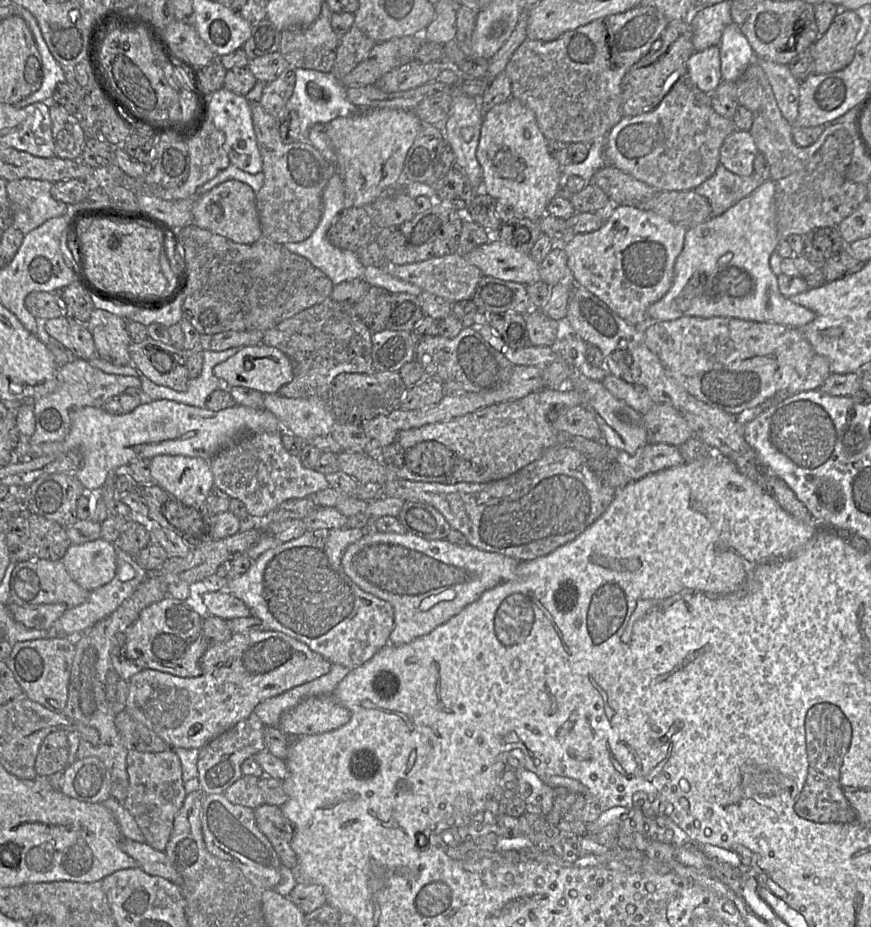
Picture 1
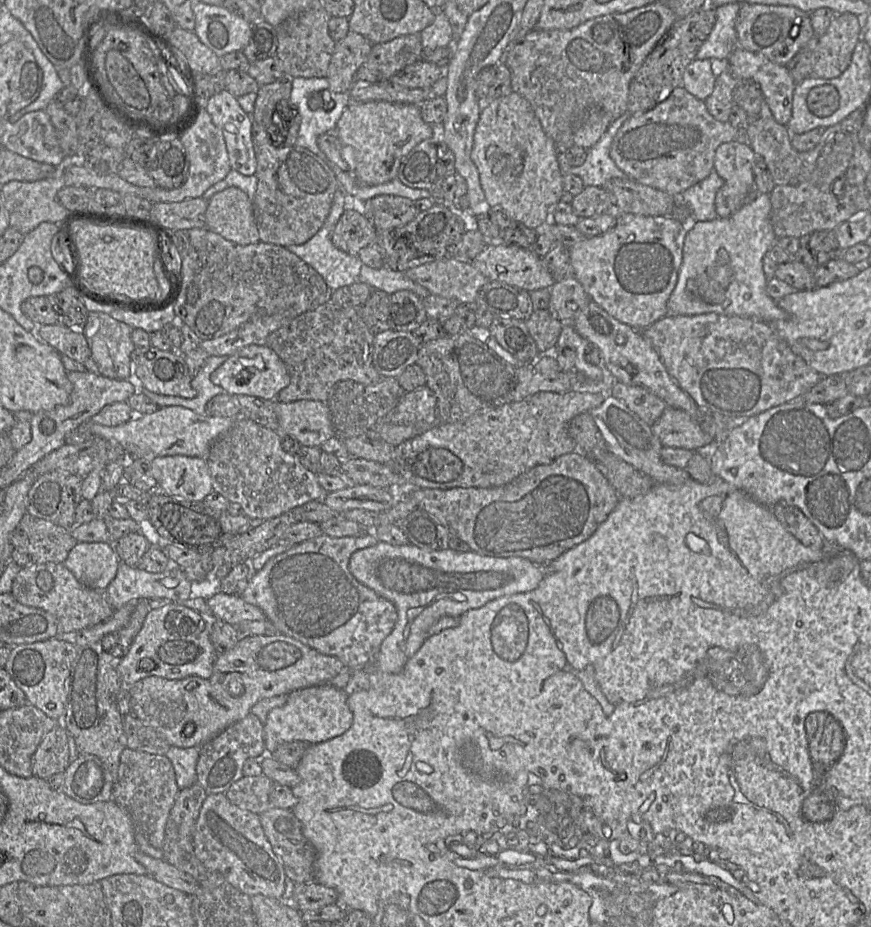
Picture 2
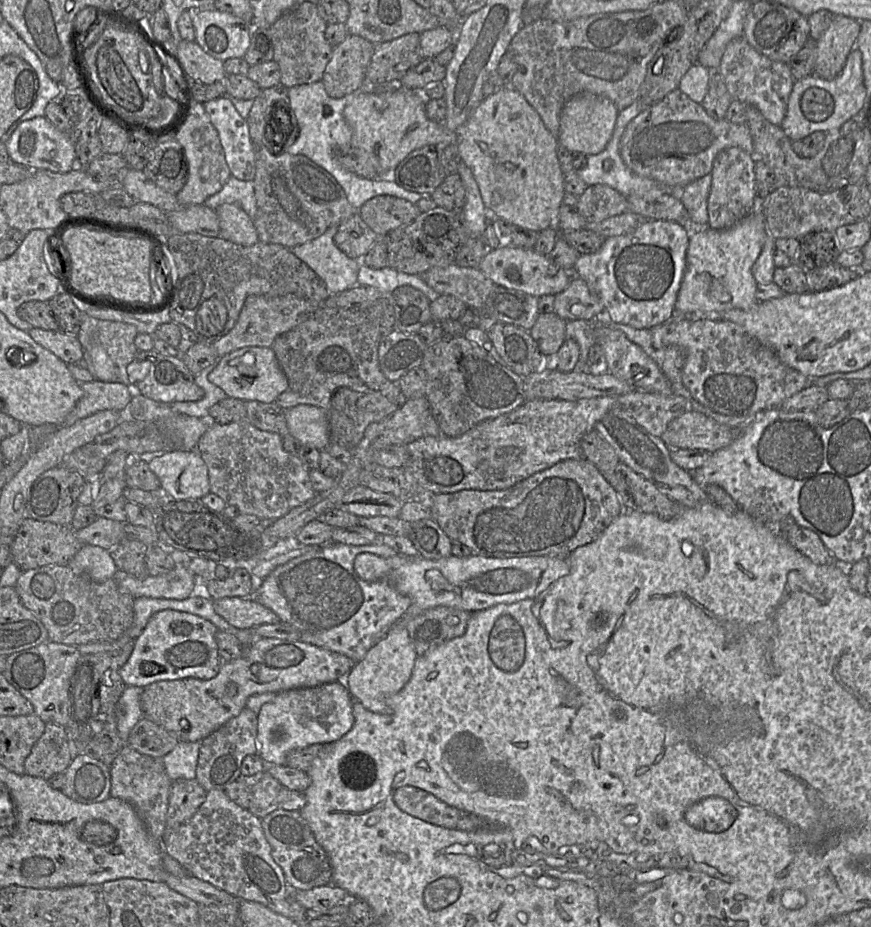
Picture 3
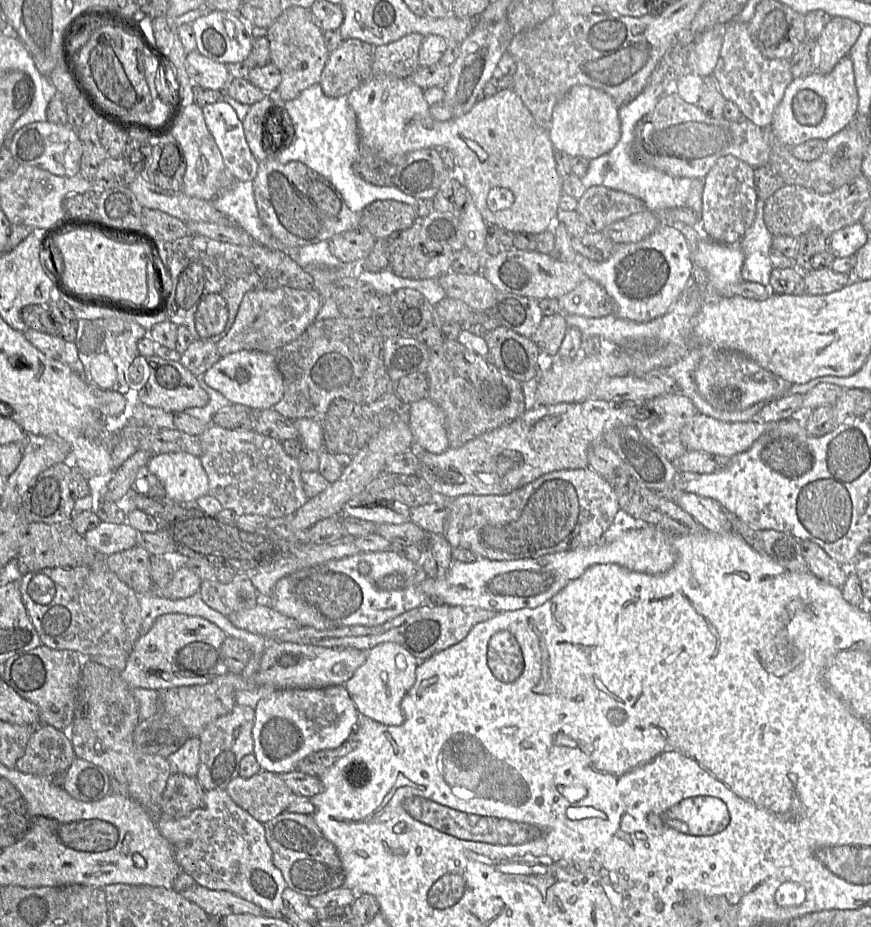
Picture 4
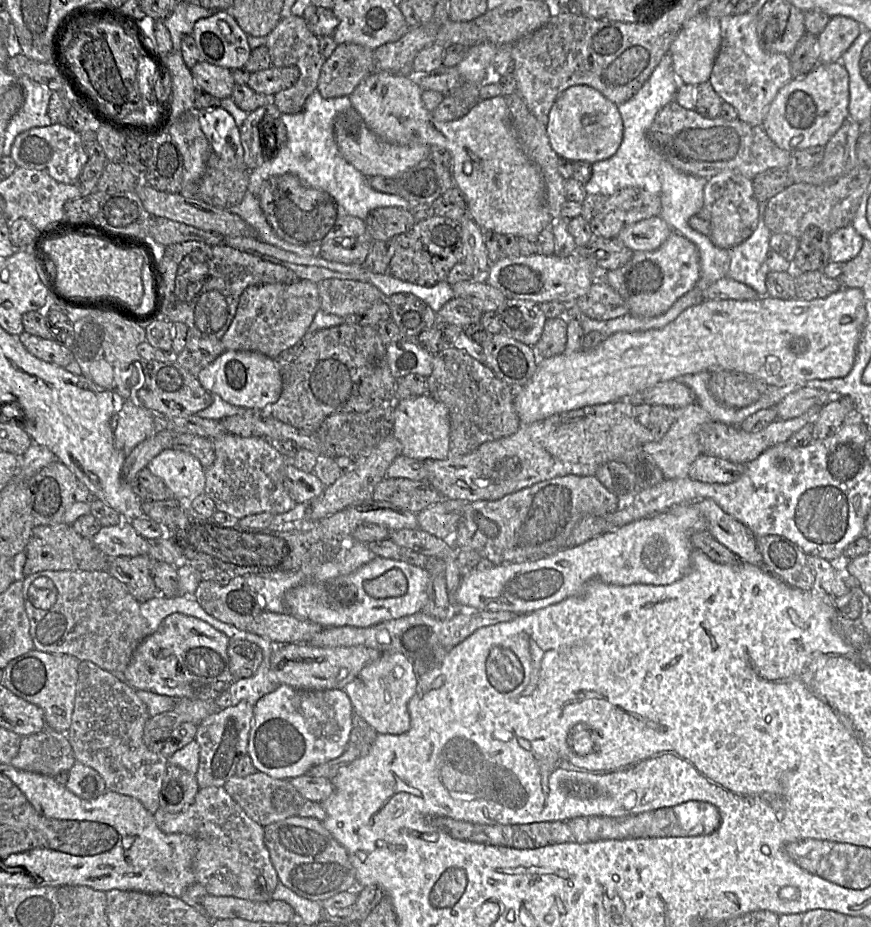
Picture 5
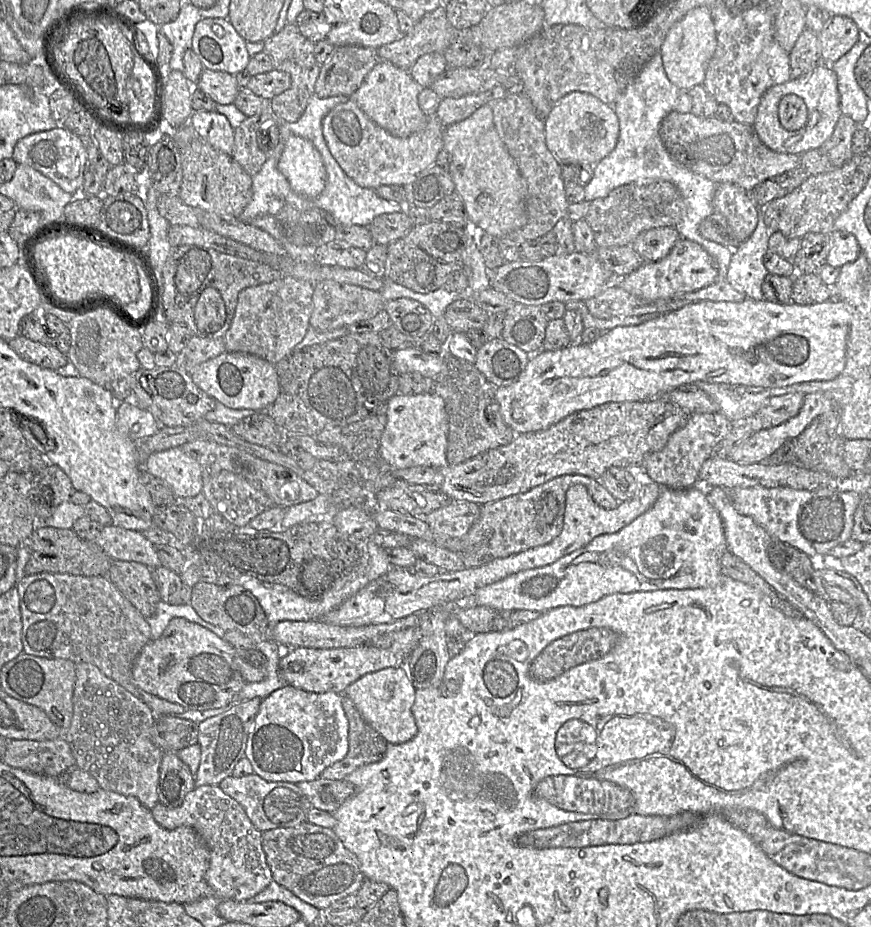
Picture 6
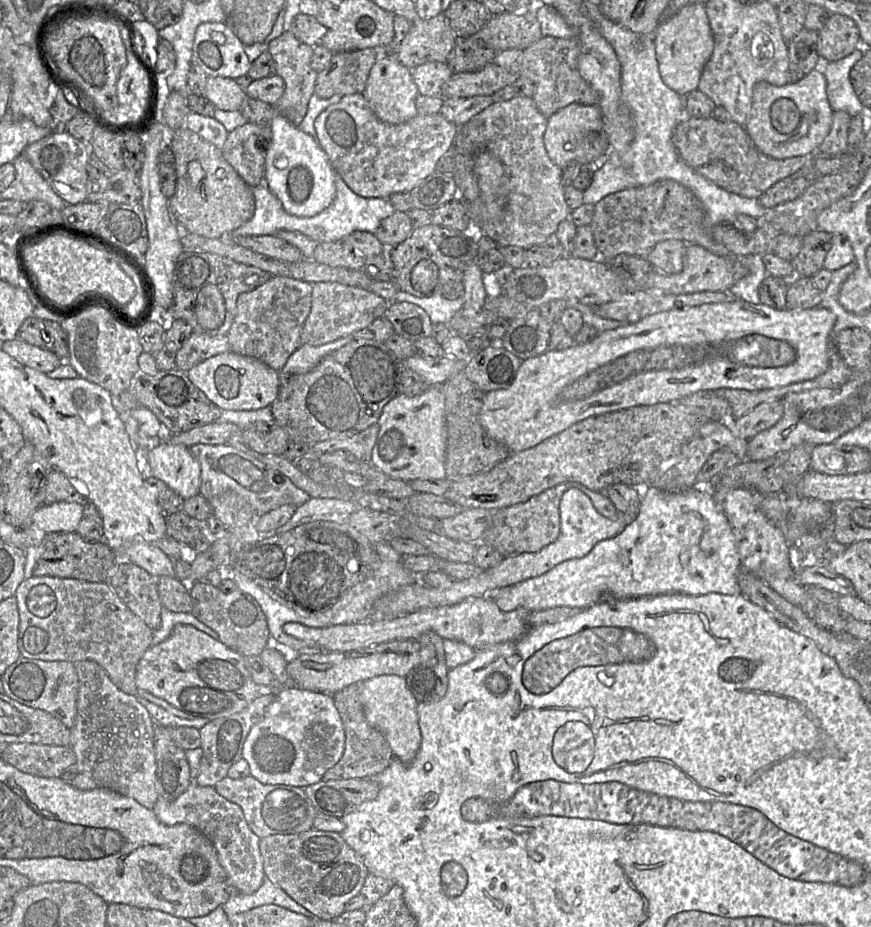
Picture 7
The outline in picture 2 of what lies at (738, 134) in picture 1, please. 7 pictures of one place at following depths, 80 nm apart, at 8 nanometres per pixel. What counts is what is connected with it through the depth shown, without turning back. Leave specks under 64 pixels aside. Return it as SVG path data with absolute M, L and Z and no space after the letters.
M744 138L723 143L716 149L713 170L723 180L715 197L717 217L730 217L757 196L753 174L755 156Z

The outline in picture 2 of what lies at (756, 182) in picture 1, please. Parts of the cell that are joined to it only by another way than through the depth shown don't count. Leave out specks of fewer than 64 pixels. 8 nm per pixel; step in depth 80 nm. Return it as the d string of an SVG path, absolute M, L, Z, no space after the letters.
M713 170L706 178L675 197L677 199L677 203L684 204L690 210L691 222L711 221L717 217L715 210L715 197L722 185L723 180Z

